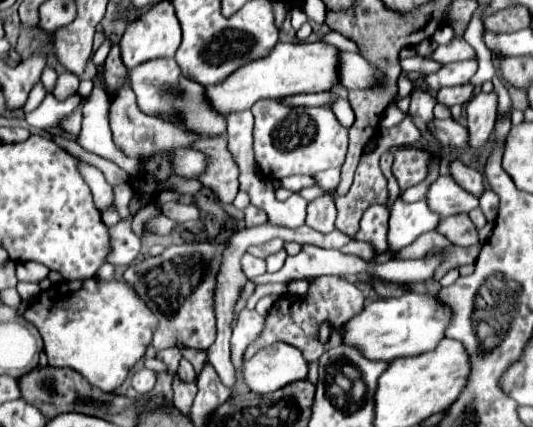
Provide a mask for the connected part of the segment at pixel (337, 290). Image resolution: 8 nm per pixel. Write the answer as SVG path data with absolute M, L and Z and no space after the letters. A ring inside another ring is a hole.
M318 277L306 295L302 297L294 297L294 295L287 293L280 296L274 303L274 309L270 311L268 319L266 319L266 327L262 331L262 335L246 349L246 359L254 357L254 353L258 353L260 349L272 345L272 343L288 343L288 345L294 345L302 357L306 357L306 361L318 361L318 357L338 345L338 339L340 335L336 333L336 327L346 323L350 317L358 315L364 307L364 297L360 293L360 289L348 281L344 281L342 277ZM286 311L286 313L284 313ZM322 321L330 321L330 341L328 345L322 345L318 341L318 327Z

